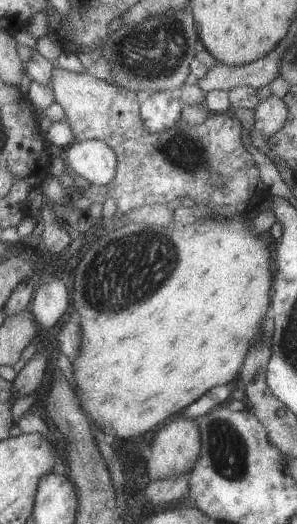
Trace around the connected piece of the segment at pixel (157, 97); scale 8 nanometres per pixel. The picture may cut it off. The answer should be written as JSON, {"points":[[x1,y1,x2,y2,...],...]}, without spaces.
{"points":[[154,91,139,104,142,126,148,132,162,132,180,118,182,104,166,91]]}

